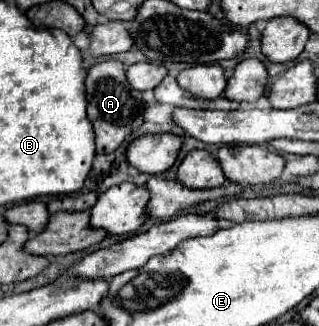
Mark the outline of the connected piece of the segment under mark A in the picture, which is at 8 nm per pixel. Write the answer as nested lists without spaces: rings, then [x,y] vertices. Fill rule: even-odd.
[[[103,61],[97,63],[89,69],[87,73],[87,115],[95,127],[95,143],[97,143],[97,153],[111,153],[115,151],[131,133],[133,129],[143,125],[143,111],[145,111],[145,101],[141,91],[133,89],[125,77],[127,67],[121,61]]]

